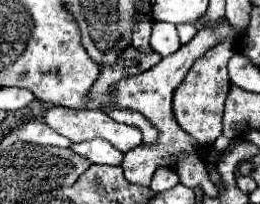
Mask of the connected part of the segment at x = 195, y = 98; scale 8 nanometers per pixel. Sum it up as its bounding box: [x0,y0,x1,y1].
[172,39,236,145]

